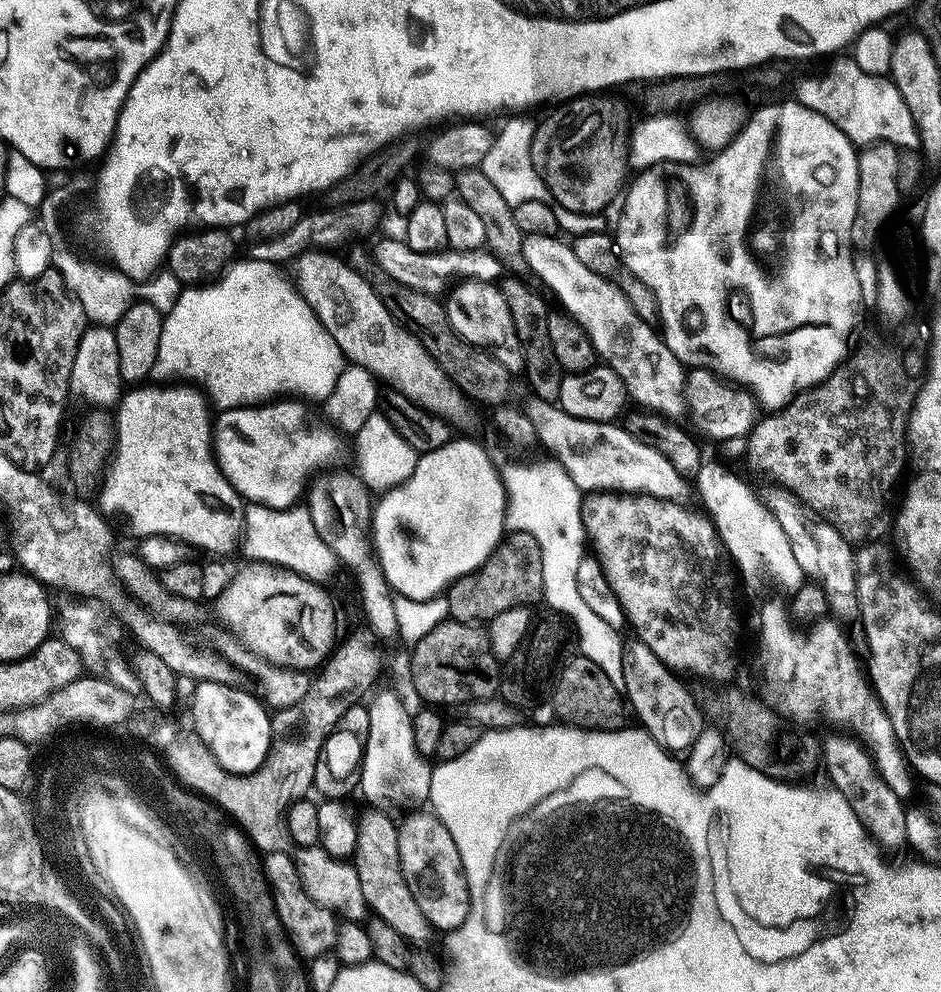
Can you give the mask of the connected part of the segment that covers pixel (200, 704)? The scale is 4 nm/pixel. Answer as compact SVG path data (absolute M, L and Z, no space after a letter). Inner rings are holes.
M201 680L190 701L195 735L227 772L235 772L237 776L262 766L274 735L274 720L269 709L253 693L252 696L240 688L231 688L228 682Z

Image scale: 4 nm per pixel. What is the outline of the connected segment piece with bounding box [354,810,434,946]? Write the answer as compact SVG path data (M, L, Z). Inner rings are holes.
M368 810L358 820L358 838L354 863L358 870L358 882L362 882L362 898L366 898L368 911L373 917L381 919L398 935L412 946L426 946L432 940L434 929L432 923L425 918L418 902L414 902L414 894L410 894L410 886L406 886L406 878L402 874L402 862L398 858L398 824L391 820L384 810Z

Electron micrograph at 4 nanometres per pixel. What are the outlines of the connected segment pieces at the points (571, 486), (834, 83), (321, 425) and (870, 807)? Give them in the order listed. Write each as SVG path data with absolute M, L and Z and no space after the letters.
M552 458L548 460L546 464L512 468L508 473L503 473L508 494L507 527L511 531L534 534L534 538L538 538L538 546L542 550L543 603L548 603L553 613L567 618L574 625L578 644L580 640L579 655L594 662L606 678L618 676L622 680L625 641L620 640L621 633L606 626L606 622L602 622L602 618L598 618L598 614L582 602L582 594L578 594L578 562L582 562L586 555L586 535L580 513L582 493L561 464Z
M852 58L840 60L825 76L808 76L796 88L795 99L802 106L822 114L838 130L844 132L846 138L857 146L873 146L876 144L890 144L900 150L916 150L921 147L920 134L914 126L914 118L910 118L910 110L906 110L906 102L896 85L887 75L866 73Z
M277 398L271 402L265 402L259 406L253 406L251 408L229 408L227 410L221 411L219 413L220 417L217 415L214 420L214 455L217 464L219 464L222 474L225 478L232 483L232 487L240 493L241 497L245 501L251 502L253 504L265 504L267 508L290 508L297 503L296 500L305 495L306 489L304 487L308 484L308 479L315 474L319 468L324 468L336 455L340 452L340 440L341 437L338 435L337 429L333 428L331 424L325 422L323 419L316 420L316 416L308 408L307 403L301 402L296 398Z
M828 736L822 740L822 768L828 771L831 787L838 789L850 802L869 835L882 846L903 845L906 841L905 803L886 786L868 749L859 739L848 736Z

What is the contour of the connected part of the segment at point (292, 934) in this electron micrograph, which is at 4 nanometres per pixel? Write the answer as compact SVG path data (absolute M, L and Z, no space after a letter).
M287 851L270 852L263 857L264 874L268 878L268 887L272 890L272 901L276 907L284 932L289 943L295 949L297 957L329 955L336 947L340 933L340 924L335 912L326 910L306 894L300 876L296 872L296 861Z

